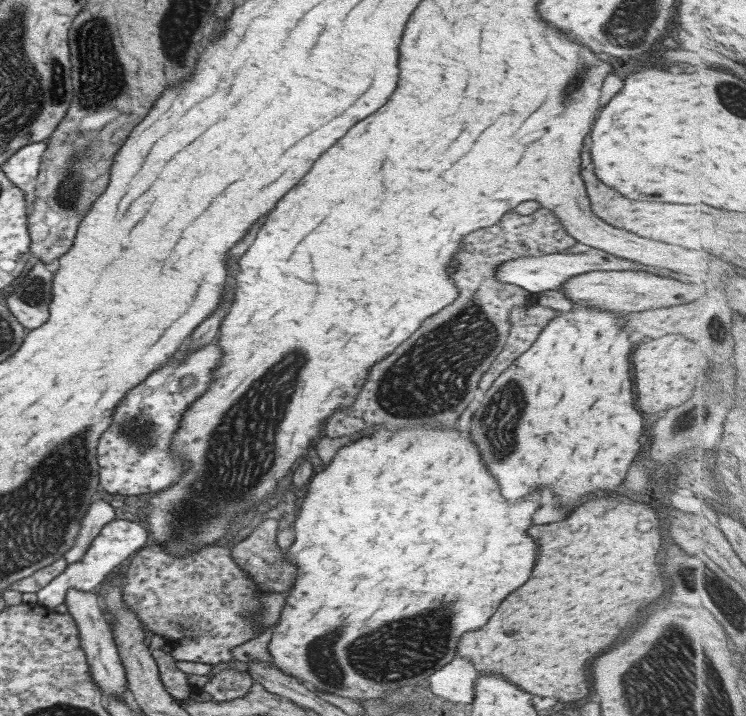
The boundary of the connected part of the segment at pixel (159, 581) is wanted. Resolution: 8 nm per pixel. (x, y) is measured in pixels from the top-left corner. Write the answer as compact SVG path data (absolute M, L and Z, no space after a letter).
M147 543L135 552L129 562L122 587L123 605L135 613L145 629L163 637L174 660L212 665L229 662L233 658L230 649L263 632L253 617L261 611L259 600L256 600L259 593L246 572L232 561L230 548L215 545L179 556L172 555L161 545Z

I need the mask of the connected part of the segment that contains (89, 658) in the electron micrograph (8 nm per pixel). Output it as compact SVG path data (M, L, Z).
M70 588L65 593L62 608L72 616L78 628L80 647L84 652L84 657L89 667L90 678L103 694L107 694L107 696L123 696L124 684L126 684L124 668L120 663L116 644L112 639L111 627L103 618L101 611L99 611L97 595Z

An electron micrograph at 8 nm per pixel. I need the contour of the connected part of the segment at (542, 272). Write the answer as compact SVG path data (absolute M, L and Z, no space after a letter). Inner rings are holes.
M591 250L588 252L582 252L582 253L577 253L577 254L573 254L573 253L547 253L547 254L539 254L537 256L521 256L519 259L515 259L513 261L507 261L507 263L502 263L500 264L500 266L498 266L498 268L496 268L496 270L494 270L496 272L496 279L500 282L500 283L507 283L507 284L512 284L515 285L516 287L519 288L523 288L524 291L529 292L529 294L531 293L538 293L538 292L543 292L544 290L560 290L560 288L562 288L562 284L566 281L569 280L572 276L578 275L578 274L583 274L584 272L589 272L589 271L624 271L624 270L631 270L631 271L645 271L648 273L649 272L649 268L651 268L651 266L646 266L646 267L641 267L641 265L645 264L640 264L638 262L633 262L632 260L625 260L625 259L621 259L619 258L619 256L613 256L613 255L607 255L607 252L603 252L602 250Z

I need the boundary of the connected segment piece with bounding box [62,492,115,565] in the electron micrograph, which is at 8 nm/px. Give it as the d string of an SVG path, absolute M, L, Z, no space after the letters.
M100 492L89 506L87 513L82 516L74 544L62 556L67 565L75 563L83 556L85 549L89 547L89 543L97 536L102 526L114 522L114 509L108 501L109 496Z

